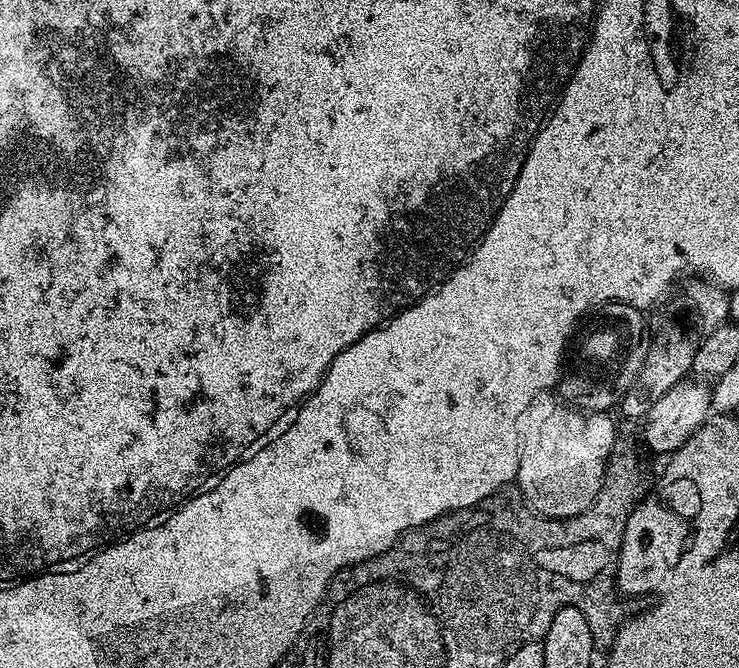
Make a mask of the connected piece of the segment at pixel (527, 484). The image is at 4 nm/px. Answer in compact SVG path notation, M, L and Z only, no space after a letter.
M551 391L539 392L523 414L520 465L515 479L518 481L520 491L539 515L549 518L567 518L582 514L594 502L603 481L612 447L618 437L618 431L608 412L585 414L583 411L573 410L567 403L561 402L552 395Z

